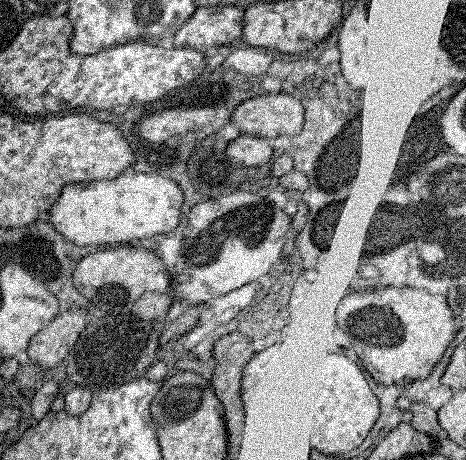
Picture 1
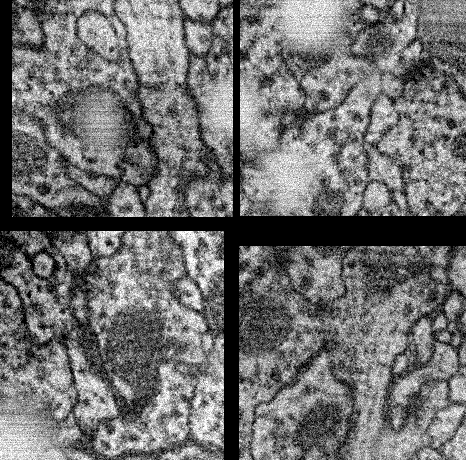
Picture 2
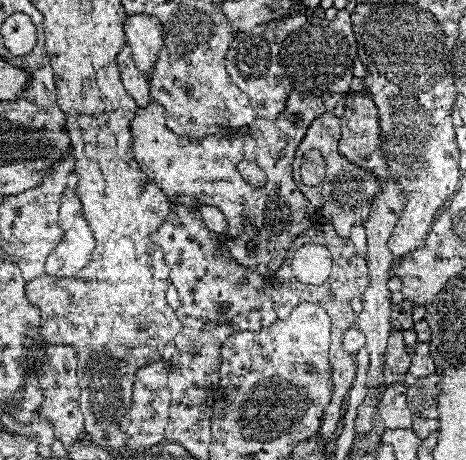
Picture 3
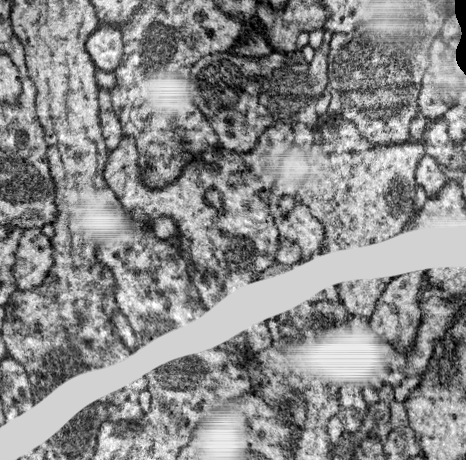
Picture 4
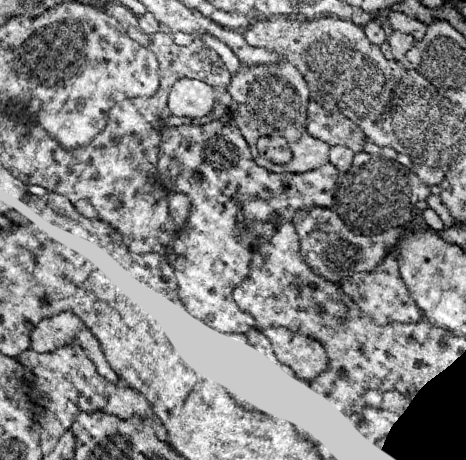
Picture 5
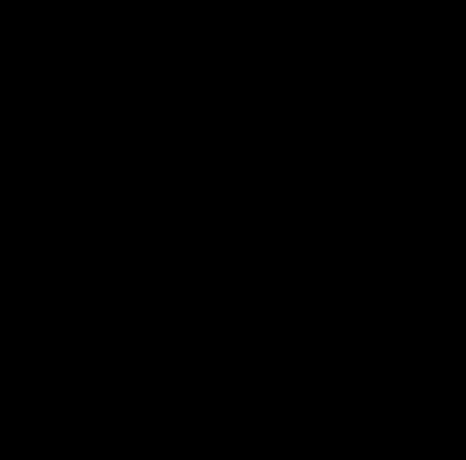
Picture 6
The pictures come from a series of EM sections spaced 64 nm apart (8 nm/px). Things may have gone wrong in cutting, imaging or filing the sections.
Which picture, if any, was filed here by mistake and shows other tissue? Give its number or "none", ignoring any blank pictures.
1

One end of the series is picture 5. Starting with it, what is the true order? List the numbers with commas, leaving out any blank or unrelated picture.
5, 3, 4, 2

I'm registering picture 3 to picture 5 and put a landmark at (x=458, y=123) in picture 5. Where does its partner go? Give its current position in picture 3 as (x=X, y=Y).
(x=423, y=21)

